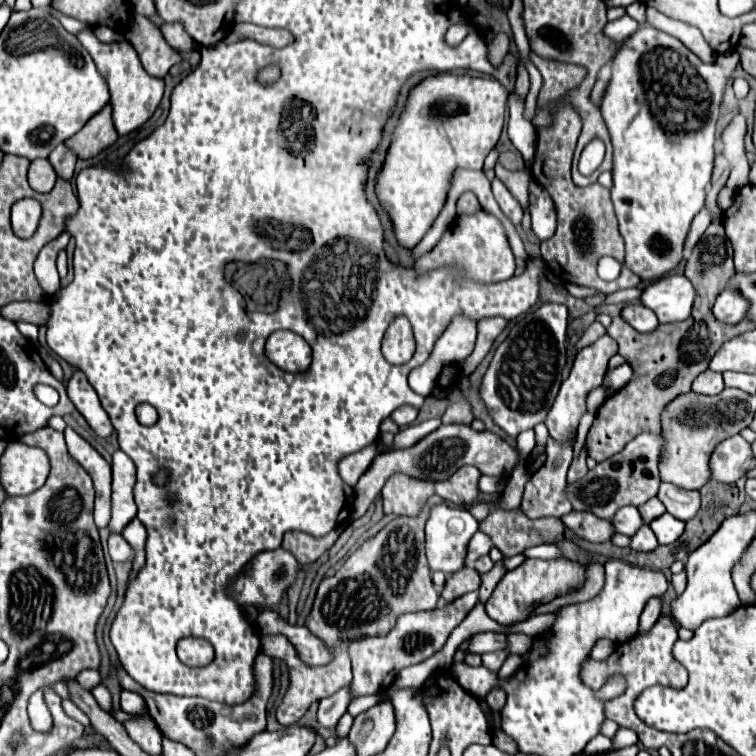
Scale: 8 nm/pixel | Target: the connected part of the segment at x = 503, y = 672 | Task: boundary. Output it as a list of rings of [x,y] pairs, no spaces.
[[[510,656],[508,658],[508,662],[500,668],[500,672],[498,672],[498,678],[500,680],[506,680],[506,678],[510,678],[516,670],[520,668],[520,656]]]

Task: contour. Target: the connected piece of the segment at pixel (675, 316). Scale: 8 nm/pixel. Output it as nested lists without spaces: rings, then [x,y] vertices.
[[[670,274],[648,284],[640,300],[646,308],[650,308],[658,316],[662,324],[678,322],[686,320],[692,312],[694,288],[690,280],[686,280],[686,276]]]

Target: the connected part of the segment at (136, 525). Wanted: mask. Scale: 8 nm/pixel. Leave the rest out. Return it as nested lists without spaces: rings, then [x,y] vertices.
[[[134,518],[124,530],[122,530],[122,536],[128,540],[128,544],[134,548],[134,566],[132,566],[132,570],[134,572],[138,572],[140,568],[144,568],[144,562],[146,562],[146,550],[144,550],[144,546],[146,546],[146,528],[144,528],[144,524],[138,520],[138,518]]]

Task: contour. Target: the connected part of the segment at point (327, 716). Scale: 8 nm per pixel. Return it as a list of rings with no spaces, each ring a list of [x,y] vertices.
[[[350,684],[344,686],[342,690],[338,690],[334,696],[320,700],[318,724],[324,728],[334,728],[338,724],[338,720],[342,718],[342,714],[346,712],[348,704],[350,704]]]

